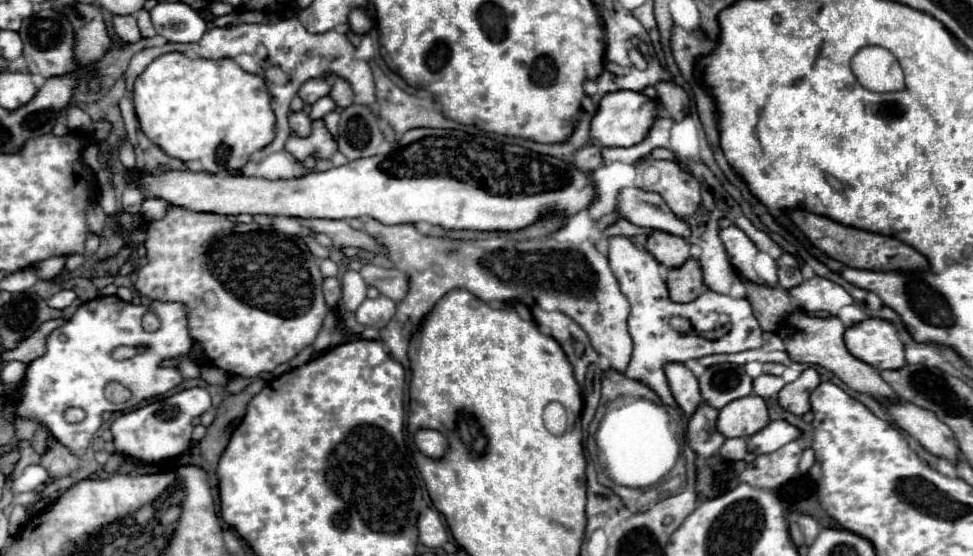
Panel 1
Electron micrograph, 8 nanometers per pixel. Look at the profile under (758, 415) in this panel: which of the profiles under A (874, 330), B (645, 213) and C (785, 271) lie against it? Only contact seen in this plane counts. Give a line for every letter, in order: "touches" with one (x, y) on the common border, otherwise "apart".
A: apart
B: apart
C: apart

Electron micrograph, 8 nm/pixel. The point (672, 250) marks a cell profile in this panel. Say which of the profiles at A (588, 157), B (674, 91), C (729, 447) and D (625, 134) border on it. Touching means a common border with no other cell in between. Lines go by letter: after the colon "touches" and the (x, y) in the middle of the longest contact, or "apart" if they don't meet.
A: apart
B: apart
C: apart
D: apart

